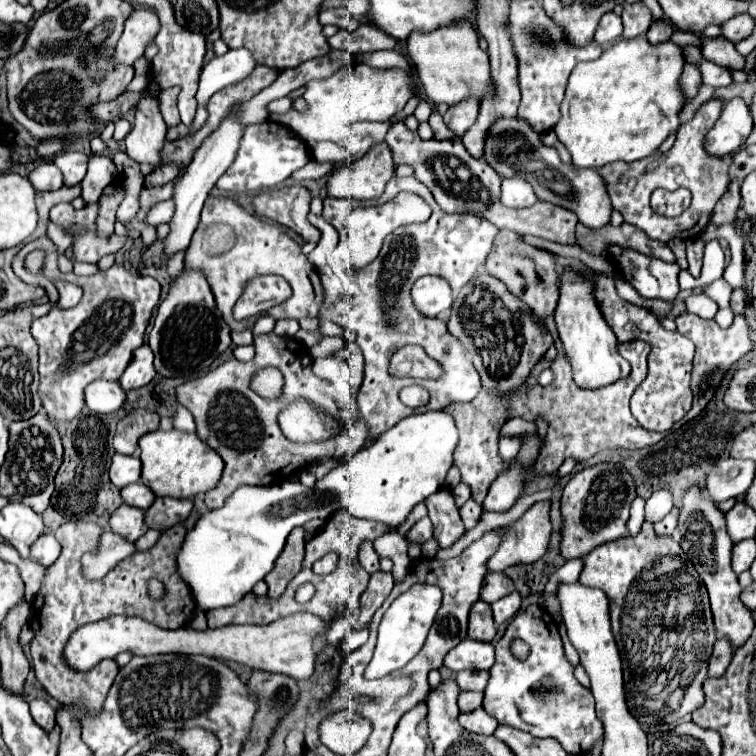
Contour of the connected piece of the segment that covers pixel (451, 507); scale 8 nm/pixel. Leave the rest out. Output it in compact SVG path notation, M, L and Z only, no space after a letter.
M439 490L425 500L429 518L433 522L433 538L439 542L439 548L453 546L465 532L459 508L453 502L449 490Z

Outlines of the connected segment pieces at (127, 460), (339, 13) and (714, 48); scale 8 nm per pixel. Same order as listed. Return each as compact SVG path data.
M115 454L111 468L109 468L109 476L117 488L123 488L127 484L135 484L141 478L141 460L137 456Z
M337 8L337 10L321 10L319 12L319 20L321 24L337 24L339 28L345 28L349 32L353 32L357 28L355 18L345 10L345 8Z
M723 36L717 38L701 38L701 52L709 62L715 62L719 66L727 66L733 70L743 70L745 68L745 56L741 56L735 50L735 44L729 42Z

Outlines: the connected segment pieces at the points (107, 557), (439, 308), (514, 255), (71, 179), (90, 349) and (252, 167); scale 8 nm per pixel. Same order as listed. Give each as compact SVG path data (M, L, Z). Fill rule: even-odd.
M107 530L101 534L97 550L83 554L83 576L87 580L101 580L107 572L111 572L111 568L115 568L115 564L119 564L131 554L135 554L135 546Z
M439 276L419 278L411 288L411 298L413 298L415 308L423 316L431 316L431 318L449 310L451 302L453 302L451 286Z
M501 230L495 238L489 258L485 260L485 268L495 278L499 278L513 296L525 302L535 318L545 320L547 316L553 314L557 306L557 296L559 296L559 272L557 272L553 254L521 242L519 234L511 230Z
M63 150L53 158L53 162L63 172L65 186L75 186L75 184L81 184L81 180L85 178L89 156L75 150Z
M39 238L21 248L21 252L13 260L13 270L17 276L21 276L21 280L41 284L47 290L47 296L52 303L59 300L55 280L77 284L83 290L83 298L77 306L69 310L53 306L31 326L31 334L39 342L39 394L43 408L59 410L55 412L55 418L71 422L75 416L81 414L85 406L83 390L87 388L87 384L99 378L119 380L125 372L133 350L143 344L145 328L161 296L161 286L155 278L131 274L121 264L113 264L107 272L85 278L75 274L63 274L53 262L57 262L57 246L49 238ZM33 250L43 250L47 256L43 260L41 282L33 280L33 274L25 268L25 258Z
M261 122L247 126L247 132L241 140L241 148L237 152L235 162L227 168L227 172L219 178L217 188L231 190L231 192L245 192L245 190L265 190L279 186L287 180L295 170L303 168L311 160L311 152L305 140L301 140L291 128L277 124L277 122Z

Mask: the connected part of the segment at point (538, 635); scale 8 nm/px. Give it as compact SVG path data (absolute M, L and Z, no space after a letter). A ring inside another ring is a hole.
M539 604L527 606L507 626L503 638L495 644L495 652L497 660L489 670L483 708L497 718L499 724L509 724L537 738L553 736L571 754L591 750L603 734L603 724L595 716L593 694L573 676L573 666L563 654L559 628L551 614ZM515 638L521 638L529 646L529 656L523 662L511 654L511 642Z

